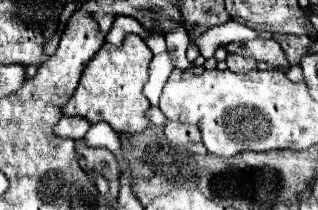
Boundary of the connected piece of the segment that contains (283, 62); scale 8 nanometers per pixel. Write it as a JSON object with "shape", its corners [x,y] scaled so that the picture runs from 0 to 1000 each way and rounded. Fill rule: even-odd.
{"shape":[[[808,181],[808,190],[789,190],[777,210],[714,210],[714,248],[789,267],[808,295],[840,295],[840,305],[858,305],[858,314],[871,314],[884,333],[909,324],[896,248],[884,238],[884,219],[858,181],[840,181],[840,190]]]}

